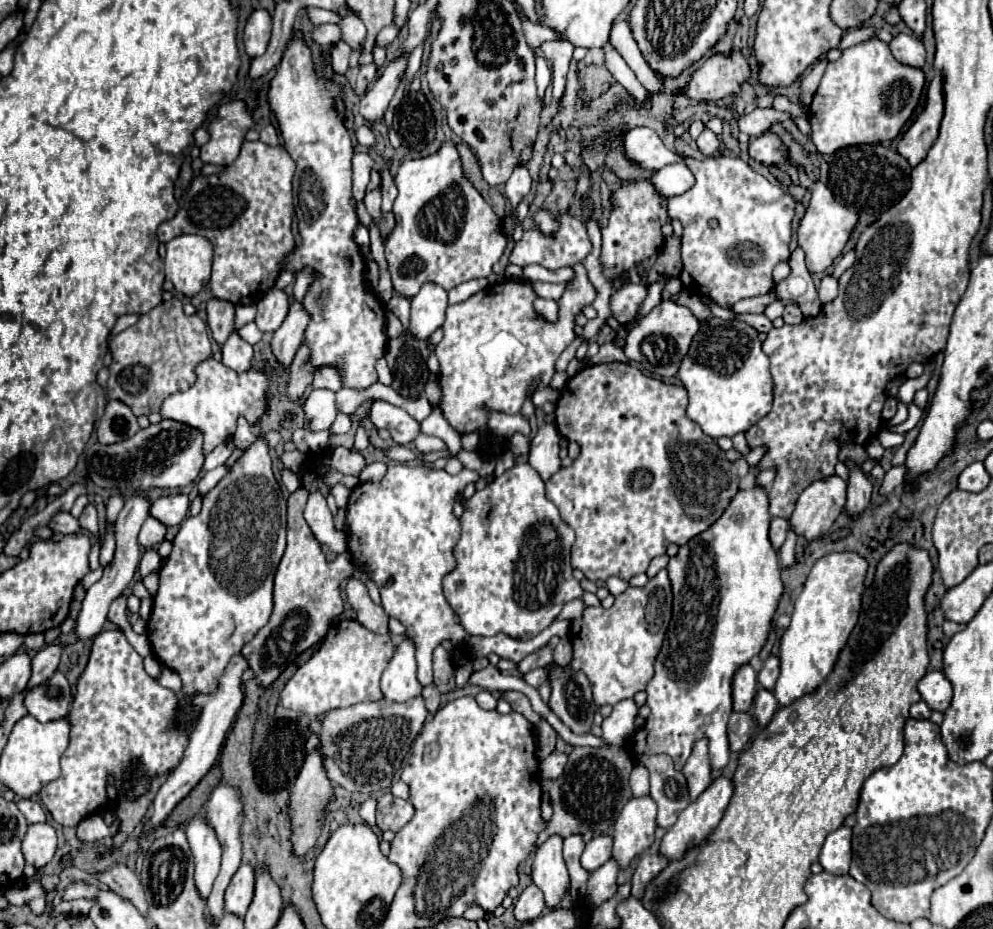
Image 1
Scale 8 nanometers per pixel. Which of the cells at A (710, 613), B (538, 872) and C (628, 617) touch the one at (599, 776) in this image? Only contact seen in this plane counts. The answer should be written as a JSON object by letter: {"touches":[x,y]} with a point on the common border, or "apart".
{"A":{"touches":[629,755]},"B":{"touches":[548,838]},"C":"apart"}

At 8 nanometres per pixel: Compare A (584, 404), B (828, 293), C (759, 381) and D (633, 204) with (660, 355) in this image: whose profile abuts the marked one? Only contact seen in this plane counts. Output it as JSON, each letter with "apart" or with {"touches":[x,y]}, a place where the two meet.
{"A":{"touches":[638,366]},"B":"apart","C":{"touches":[688,349]},"D":"apart"}

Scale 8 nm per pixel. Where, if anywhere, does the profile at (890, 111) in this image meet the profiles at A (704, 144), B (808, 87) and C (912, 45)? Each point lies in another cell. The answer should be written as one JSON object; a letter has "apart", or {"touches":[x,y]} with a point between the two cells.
{"A":"apart","B":{"touches":[818,84]},"C":{"touches":[911,66]}}

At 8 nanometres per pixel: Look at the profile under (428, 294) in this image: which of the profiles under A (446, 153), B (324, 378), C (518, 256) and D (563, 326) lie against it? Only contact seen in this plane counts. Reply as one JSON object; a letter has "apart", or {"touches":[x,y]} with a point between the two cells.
{"A":{"touches":[432,282]},"B":"apart","C":"apart","D":{"touches":[445,315]}}

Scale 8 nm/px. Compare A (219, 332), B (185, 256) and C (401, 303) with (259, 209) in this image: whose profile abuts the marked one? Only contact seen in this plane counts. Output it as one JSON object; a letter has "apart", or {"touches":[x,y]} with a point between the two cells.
{"A":{"touches":[225,300]},"B":{"touches":[204,238]},"C":"apart"}

